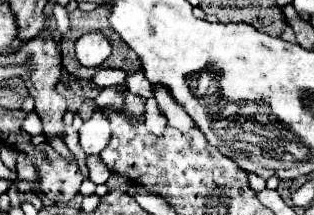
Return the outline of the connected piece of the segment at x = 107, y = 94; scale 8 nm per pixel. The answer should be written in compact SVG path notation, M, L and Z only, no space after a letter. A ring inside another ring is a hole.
M109 87L103 89L97 97L95 97L99 107L107 107L111 111L123 111L123 91L119 91L117 87Z

